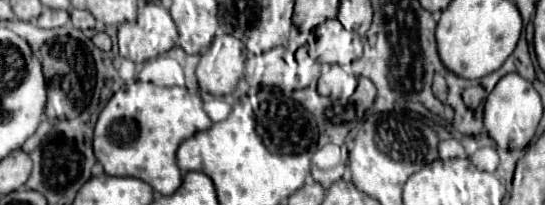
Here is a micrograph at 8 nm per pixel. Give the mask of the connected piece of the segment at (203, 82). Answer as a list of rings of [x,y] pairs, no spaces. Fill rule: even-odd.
[[[217,35],[213,43],[201,53],[197,65],[199,89],[221,97],[235,89],[245,71],[245,45],[233,35]]]

